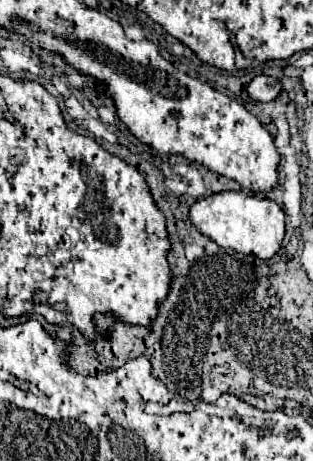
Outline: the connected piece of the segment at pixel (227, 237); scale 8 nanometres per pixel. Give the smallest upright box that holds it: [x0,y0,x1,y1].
[190,190,284,260]

